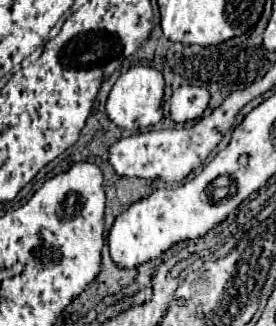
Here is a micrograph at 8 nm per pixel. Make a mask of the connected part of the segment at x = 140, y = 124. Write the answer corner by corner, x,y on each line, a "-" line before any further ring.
132,66
128,72
120,74
116,80
108,102
106,102
106,112
108,118
126,130
142,130
152,124
158,124
162,118
162,98
164,98
164,76
160,70
152,66

